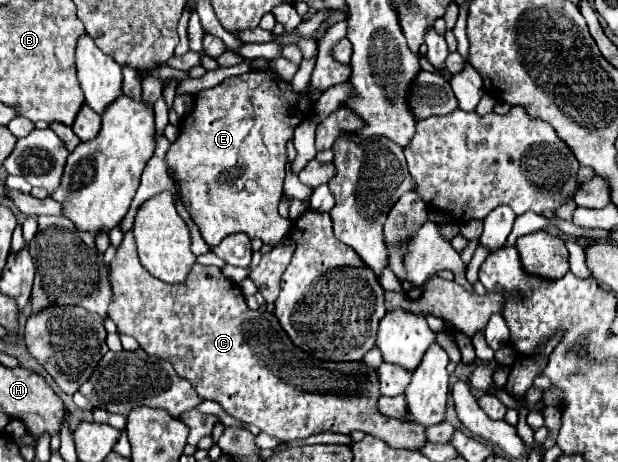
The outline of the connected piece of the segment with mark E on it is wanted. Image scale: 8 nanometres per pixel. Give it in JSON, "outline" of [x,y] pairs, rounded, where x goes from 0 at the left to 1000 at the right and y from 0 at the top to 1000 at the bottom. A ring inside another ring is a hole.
{"outline":[[[560,43],[528,65],[516,89],[515,130],[495,199],[476,199],[440,152],[405,152],[314,203],[314,234],[291,264],[291,294],[275,316],[269,351],[285,368],[294,437],[340,537],[353,532],[359,511],[379,502],[424,515],[443,532],[466,506],[469,485],[450,463],[466,355],[463,312],[472,303],[476,277],[498,255],[508,225],[505,199],[524,199],[563,173],[563,147],[537,126],[537,104],[560,80],[560,69]]]}

